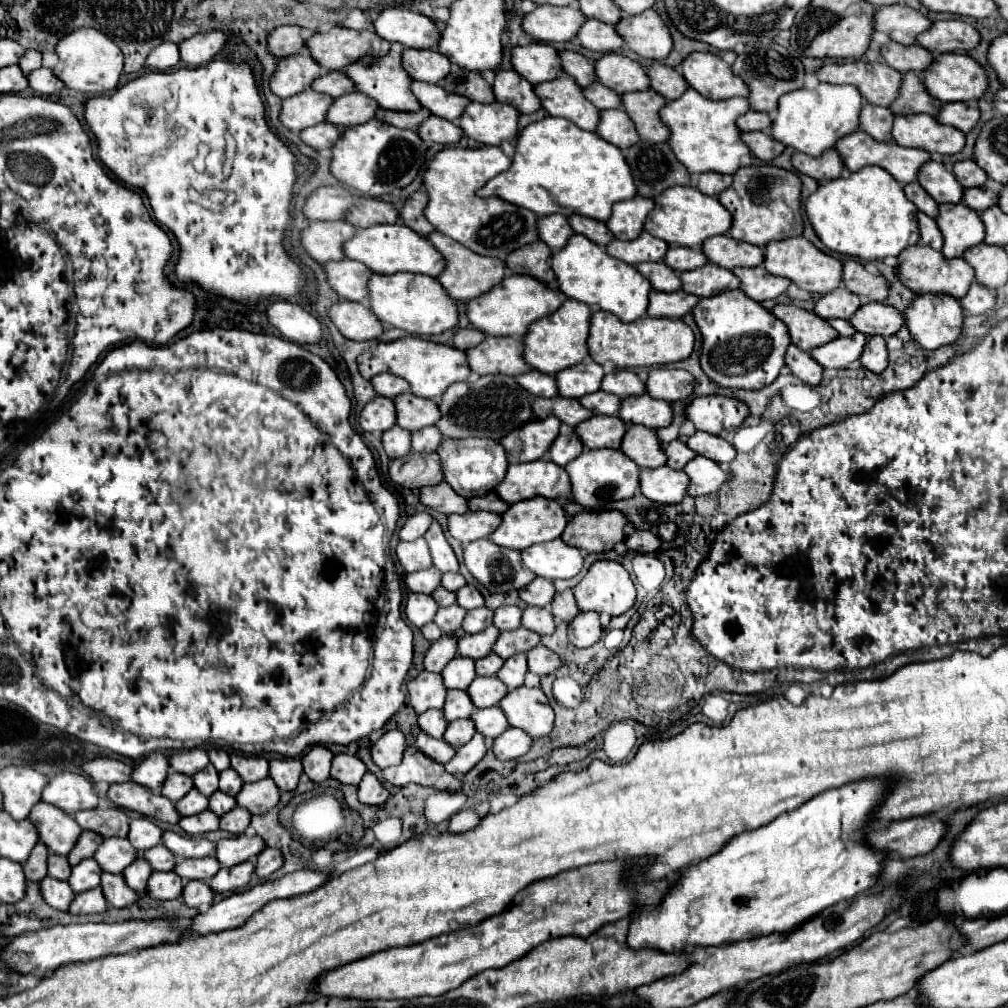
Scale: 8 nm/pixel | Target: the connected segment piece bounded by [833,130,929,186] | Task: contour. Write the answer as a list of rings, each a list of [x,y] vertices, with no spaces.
[[[861,130],[851,132],[849,136],[841,138],[839,142],[835,142],[833,148],[839,152],[839,156],[841,156],[845,168],[849,172],[857,172],[863,166],[879,166],[879,168],[887,170],[903,186],[909,184],[909,182],[913,182],[913,180],[917,180],[917,170],[921,168],[921,164],[925,164],[929,160],[929,154],[925,150],[903,148],[903,146],[897,146],[895,142],[887,142],[887,144],[873,142],[873,138],[867,138],[867,134],[861,134]]]

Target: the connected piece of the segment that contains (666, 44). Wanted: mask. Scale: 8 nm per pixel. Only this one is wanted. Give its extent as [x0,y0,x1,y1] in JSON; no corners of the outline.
[615,10,673,60]

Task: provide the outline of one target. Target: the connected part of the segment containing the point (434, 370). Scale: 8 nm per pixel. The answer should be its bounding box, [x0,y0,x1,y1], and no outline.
[357,336,471,400]

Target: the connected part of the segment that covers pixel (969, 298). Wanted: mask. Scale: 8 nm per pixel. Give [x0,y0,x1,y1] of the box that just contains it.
[959,282,995,316]

